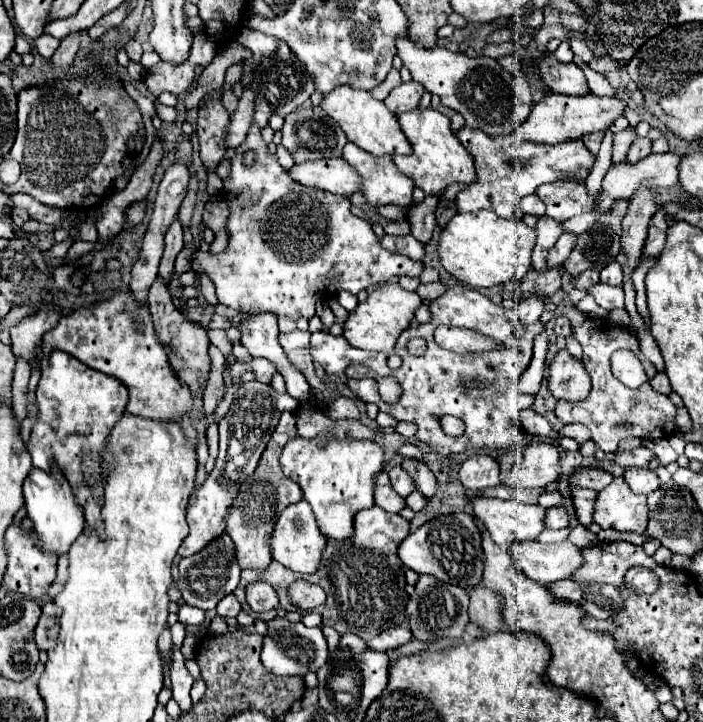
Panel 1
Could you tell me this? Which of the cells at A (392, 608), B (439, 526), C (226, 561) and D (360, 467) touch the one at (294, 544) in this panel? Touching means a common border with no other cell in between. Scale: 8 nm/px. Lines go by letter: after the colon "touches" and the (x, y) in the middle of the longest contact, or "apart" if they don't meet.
A: touches (320, 562)
B: apart
C: apart
D: touches (315, 519)

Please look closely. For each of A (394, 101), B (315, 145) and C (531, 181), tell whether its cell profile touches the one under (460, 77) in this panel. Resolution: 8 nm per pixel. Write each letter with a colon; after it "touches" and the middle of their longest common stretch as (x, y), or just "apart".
A: touches (418, 83)
B: apart
C: touches (486, 133)

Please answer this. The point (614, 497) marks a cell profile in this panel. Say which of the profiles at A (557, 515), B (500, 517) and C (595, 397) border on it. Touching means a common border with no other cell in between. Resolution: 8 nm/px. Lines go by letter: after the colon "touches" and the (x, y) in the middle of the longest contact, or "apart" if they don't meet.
A: apart
B: apart
C: apart

